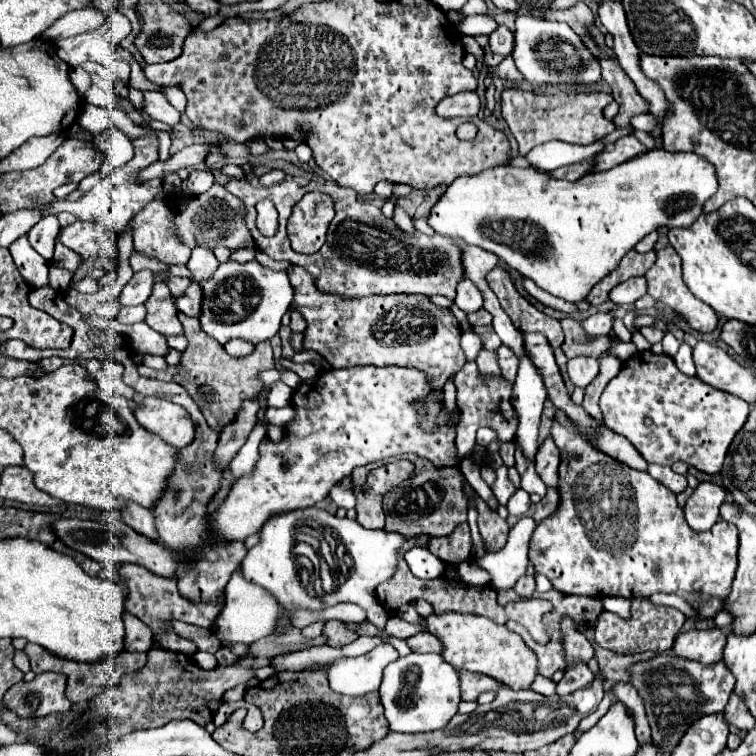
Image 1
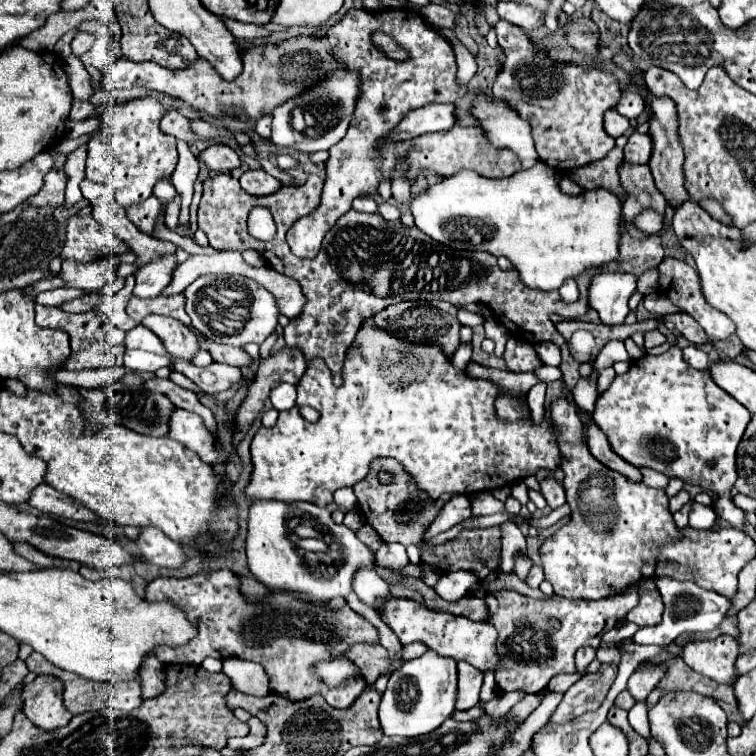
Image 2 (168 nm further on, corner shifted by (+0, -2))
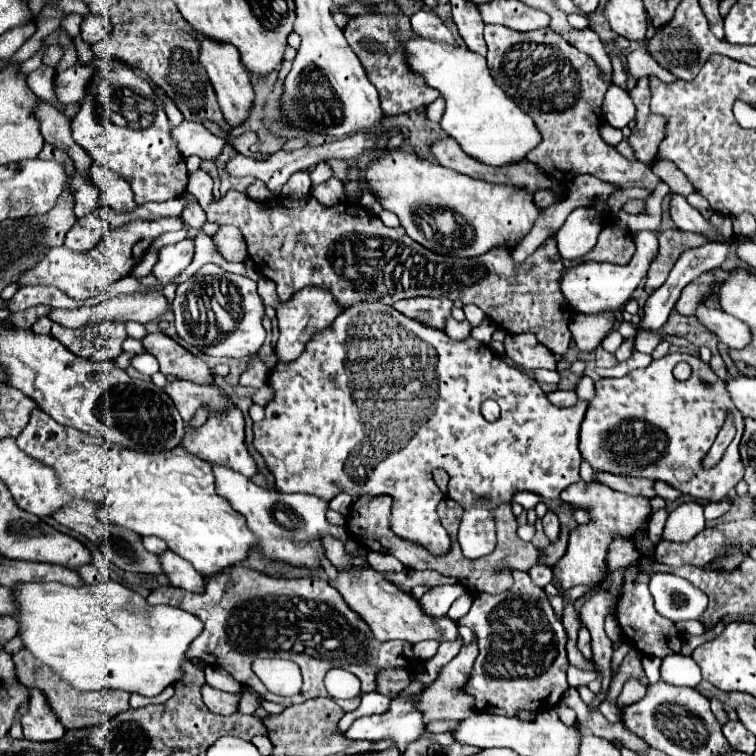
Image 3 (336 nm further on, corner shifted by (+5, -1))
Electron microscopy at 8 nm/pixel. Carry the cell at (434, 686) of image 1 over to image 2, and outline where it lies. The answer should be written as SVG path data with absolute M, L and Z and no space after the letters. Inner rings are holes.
M428 650L424 656L404 662L400 670L396 670L390 680L388 688L380 702L380 728L386 736L402 736L402 738L416 738L436 730L450 714L454 712L456 702L456 660L440 656ZM410 688L416 690L416 698L410 698Z

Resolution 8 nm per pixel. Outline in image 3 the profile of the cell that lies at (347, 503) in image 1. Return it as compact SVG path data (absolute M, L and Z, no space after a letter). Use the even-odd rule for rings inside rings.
M339 493L337 497L333 497L333 499L329 501L329 507L335 509L335 511L339 511L339 513L347 513L349 507L351 507L351 503L353 503L353 497L351 497L351 495Z

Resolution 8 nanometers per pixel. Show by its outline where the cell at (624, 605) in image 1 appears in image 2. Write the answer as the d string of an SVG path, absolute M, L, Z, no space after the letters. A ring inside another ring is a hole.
M658 578L660 584L660 594L664 598L664 620L658 626L646 626L640 628L638 632L632 636L632 640L636 644L658 644L658 646L668 646L674 642L674 638L682 632L712 632L714 628L718 628L718 624L722 622L722 618L726 616L726 610L730 608L730 600L712 592L712 590L704 590L700 586L696 586L694 582L680 582L674 578Z

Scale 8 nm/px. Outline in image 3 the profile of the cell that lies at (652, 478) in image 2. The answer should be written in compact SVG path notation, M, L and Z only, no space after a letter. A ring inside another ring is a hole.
M655 481L655 493L657 493L659 497L667 499L667 501L675 501L675 499L681 495L681 491L677 491L675 487L667 485L665 481Z

